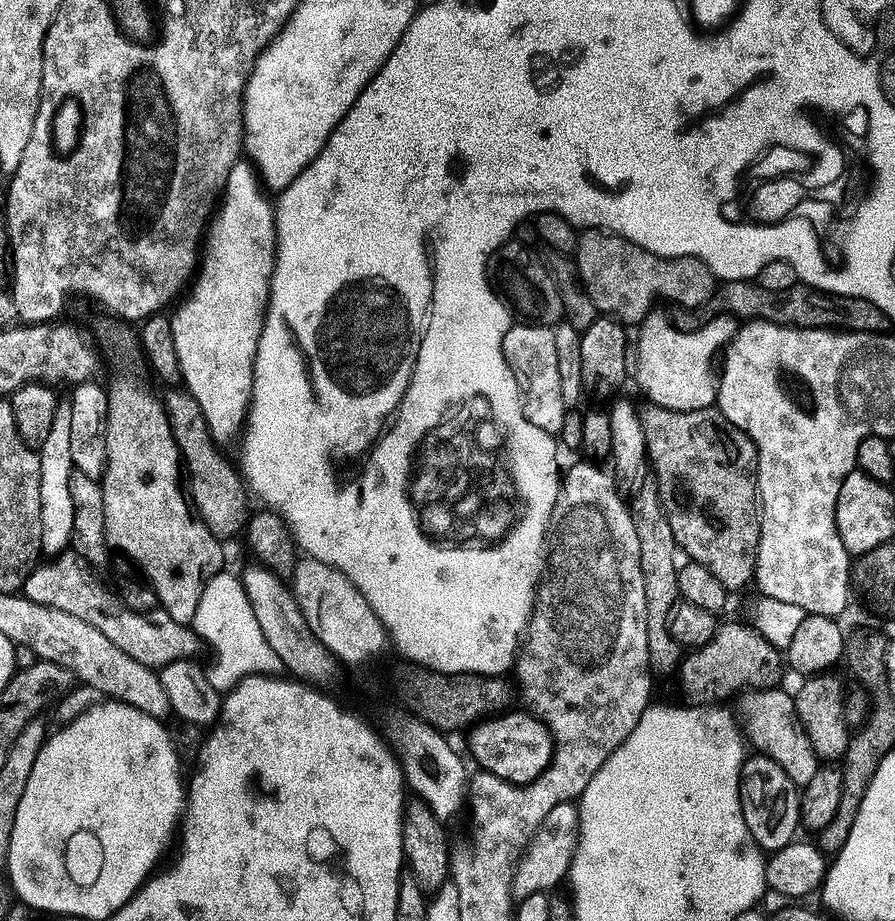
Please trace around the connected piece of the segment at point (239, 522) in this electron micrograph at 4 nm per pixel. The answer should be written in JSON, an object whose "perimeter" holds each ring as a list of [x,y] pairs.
{"perimeter":[[[182,390],[168,392],[170,393],[164,396],[165,408],[175,440],[179,444],[187,477],[188,474],[190,476],[188,492],[195,513],[221,542],[229,542],[228,540],[234,539],[239,533],[241,535],[247,529],[250,518],[250,494],[247,485],[241,473],[237,469],[235,471],[221,453],[223,451],[213,438],[197,400]]]}

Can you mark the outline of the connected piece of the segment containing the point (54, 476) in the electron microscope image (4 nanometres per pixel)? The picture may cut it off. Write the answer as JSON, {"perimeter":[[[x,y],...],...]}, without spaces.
{"perimeter":[[[62,402],[58,405],[56,418],[52,431],[39,449],[42,464],[42,522],[43,522],[43,546],[41,551],[50,558],[58,558],[65,555],[75,541],[75,520],[77,518],[77,506],[73,498],[72,480],[76,473],[74,456],[71,453],[71,423],[73,408],[71,403]]]}

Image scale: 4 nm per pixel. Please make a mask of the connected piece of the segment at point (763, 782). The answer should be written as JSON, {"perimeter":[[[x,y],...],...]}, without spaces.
{"perimeter":[[[752,754],[745,759],[740,772],[740,805],[744,811],[744,821],[756,845],[765,853],[775,854],[793,844],[796,831],[801,831],[800,798],[802,792],[795,780],[778,762],[768,756]]]}

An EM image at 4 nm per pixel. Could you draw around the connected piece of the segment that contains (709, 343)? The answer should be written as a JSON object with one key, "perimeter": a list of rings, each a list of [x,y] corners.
{"perimeter":[[[647,322],[641,326],[638,346],[634,348],[634,380],[651,405],[680,412],[702,411],[715,407],[718,402],[718,376],[714,370],[716,356],[716,328],[712,324],[702,327],[698,333],[682,332],[668,324]]]}

